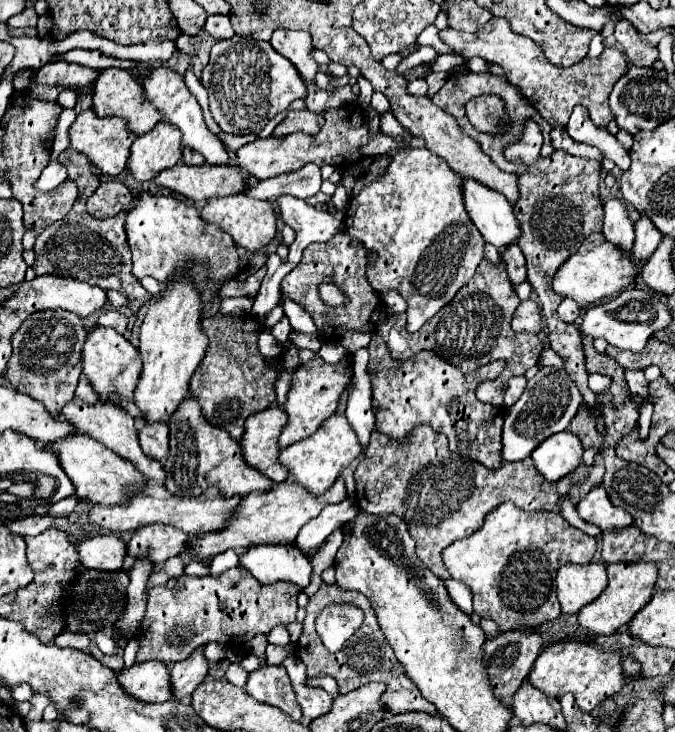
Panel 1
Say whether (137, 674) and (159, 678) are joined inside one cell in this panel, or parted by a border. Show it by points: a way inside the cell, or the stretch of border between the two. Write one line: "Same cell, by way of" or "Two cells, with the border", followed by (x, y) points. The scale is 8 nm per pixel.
Same cell, by way of (148, 675)

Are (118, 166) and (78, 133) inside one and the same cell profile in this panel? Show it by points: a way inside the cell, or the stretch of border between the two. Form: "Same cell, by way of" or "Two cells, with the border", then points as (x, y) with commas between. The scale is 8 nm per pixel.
Same cell, by way of (98, 148)

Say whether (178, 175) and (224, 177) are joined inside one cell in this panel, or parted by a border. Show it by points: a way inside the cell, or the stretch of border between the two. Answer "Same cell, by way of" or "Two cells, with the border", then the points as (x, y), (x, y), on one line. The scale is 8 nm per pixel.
Same cell, by way of (201, 175)

